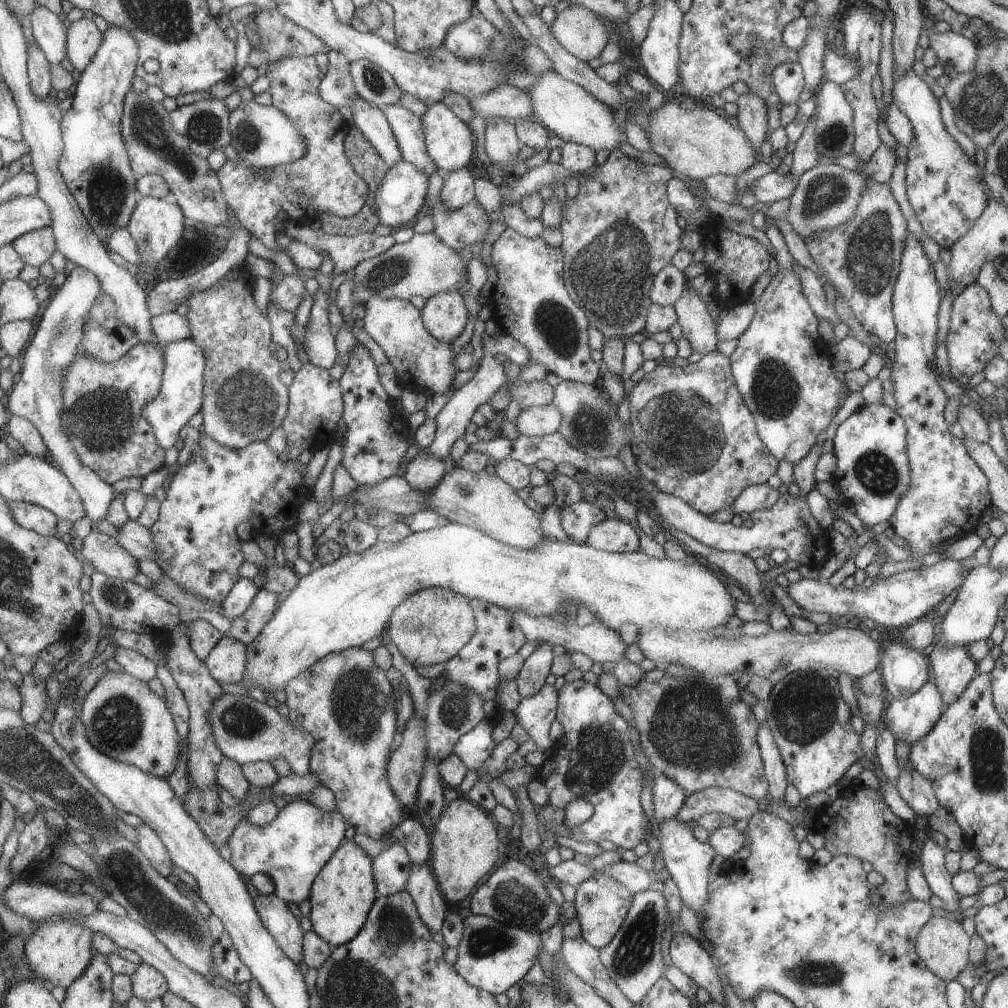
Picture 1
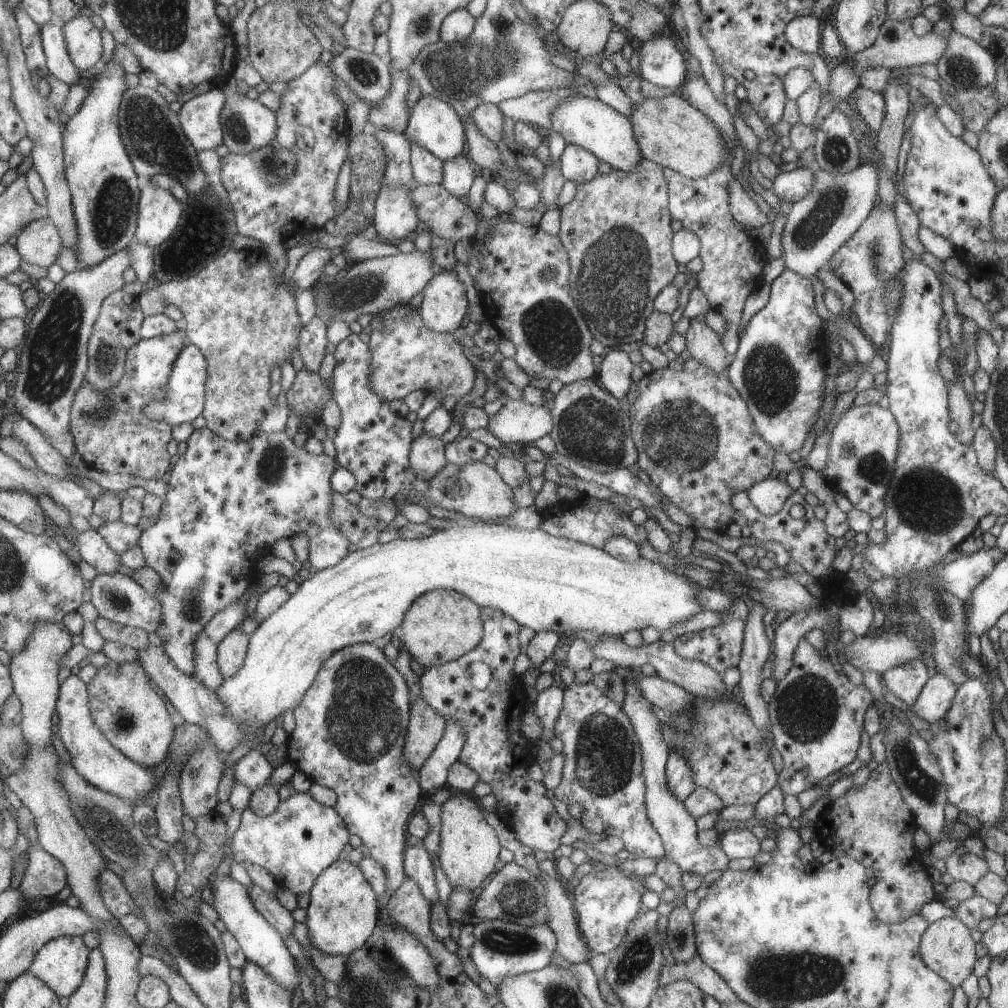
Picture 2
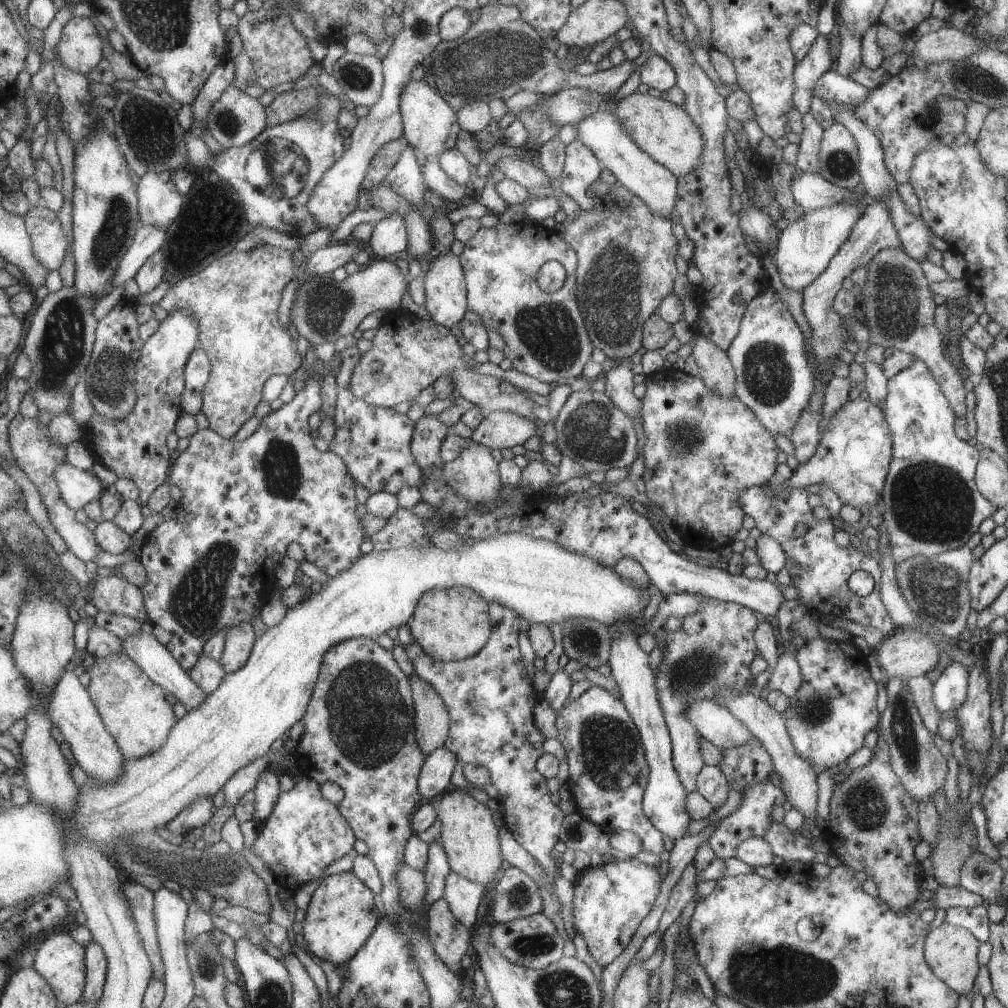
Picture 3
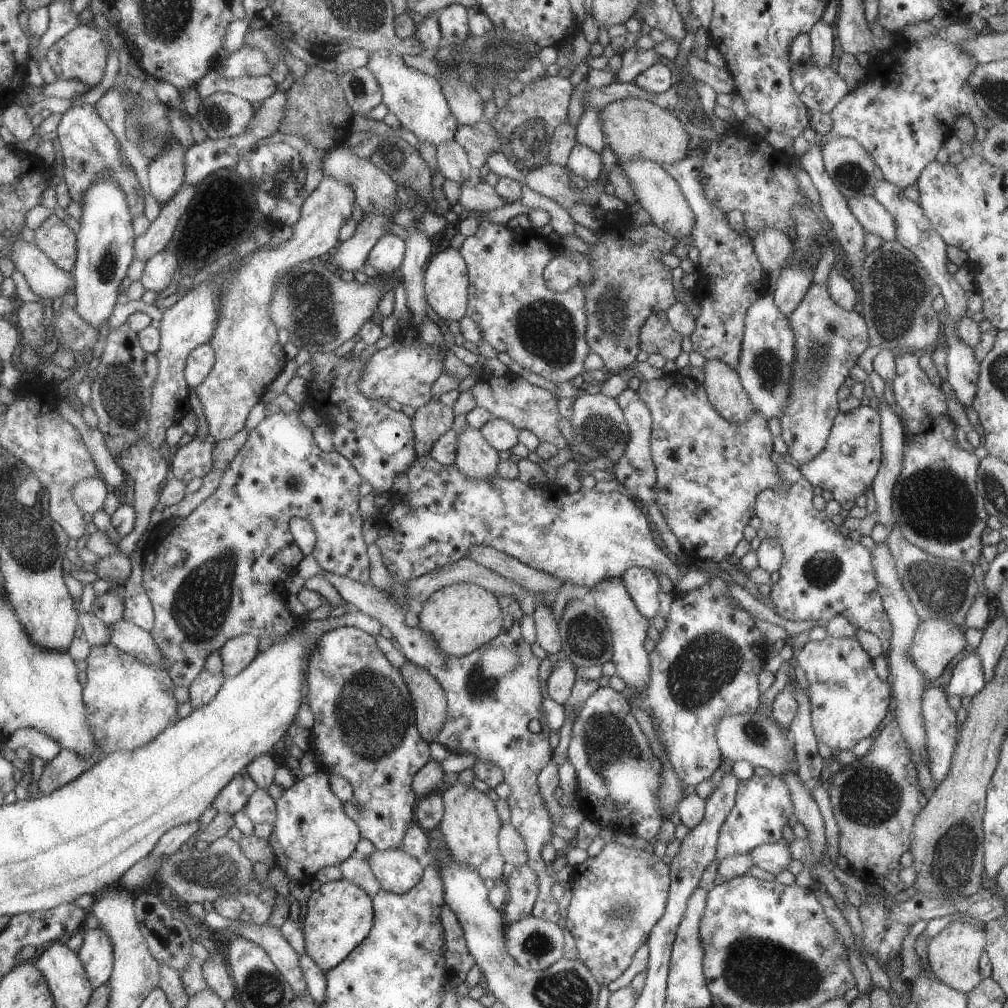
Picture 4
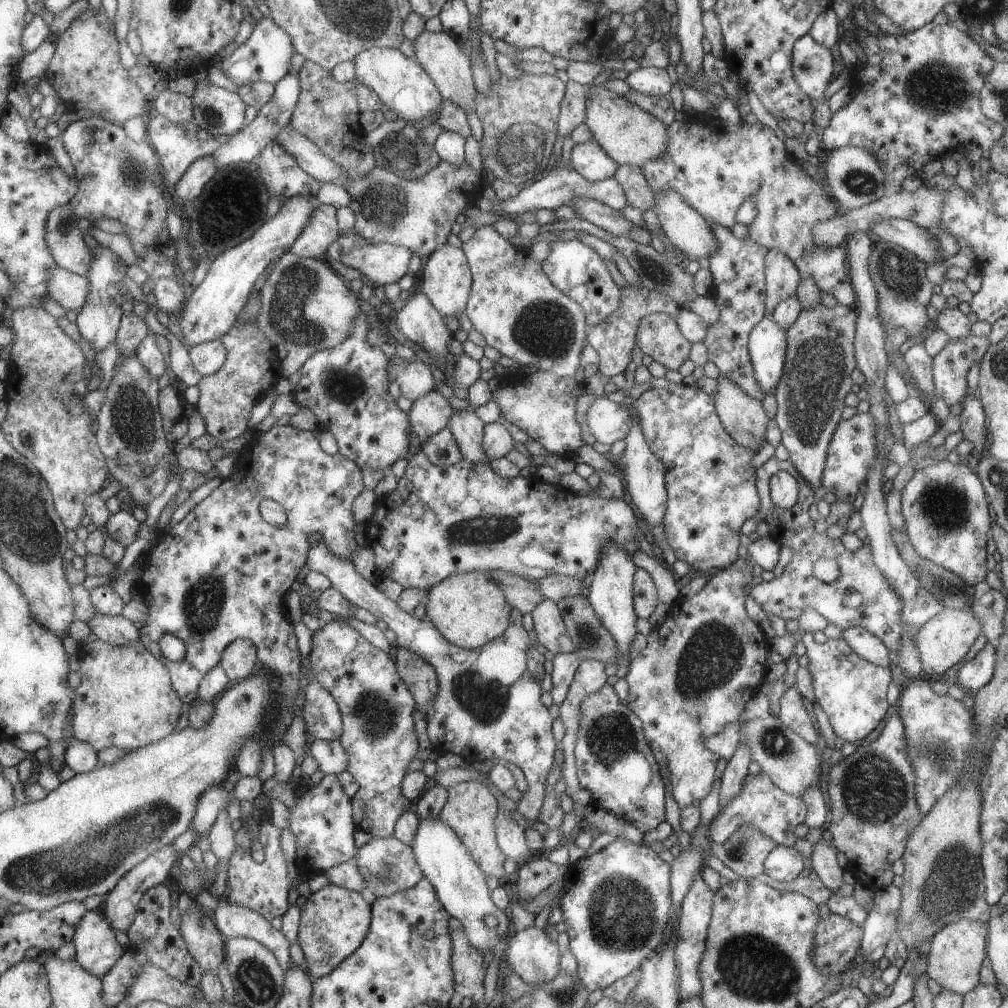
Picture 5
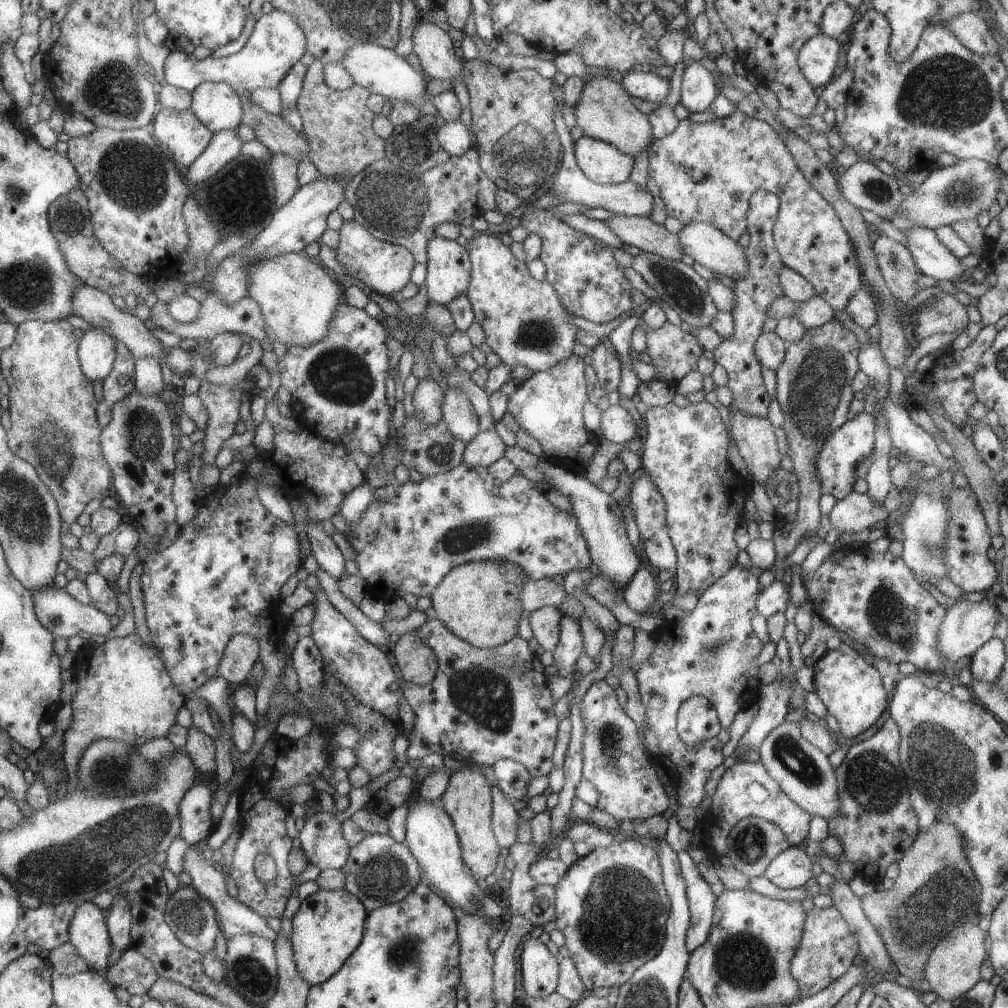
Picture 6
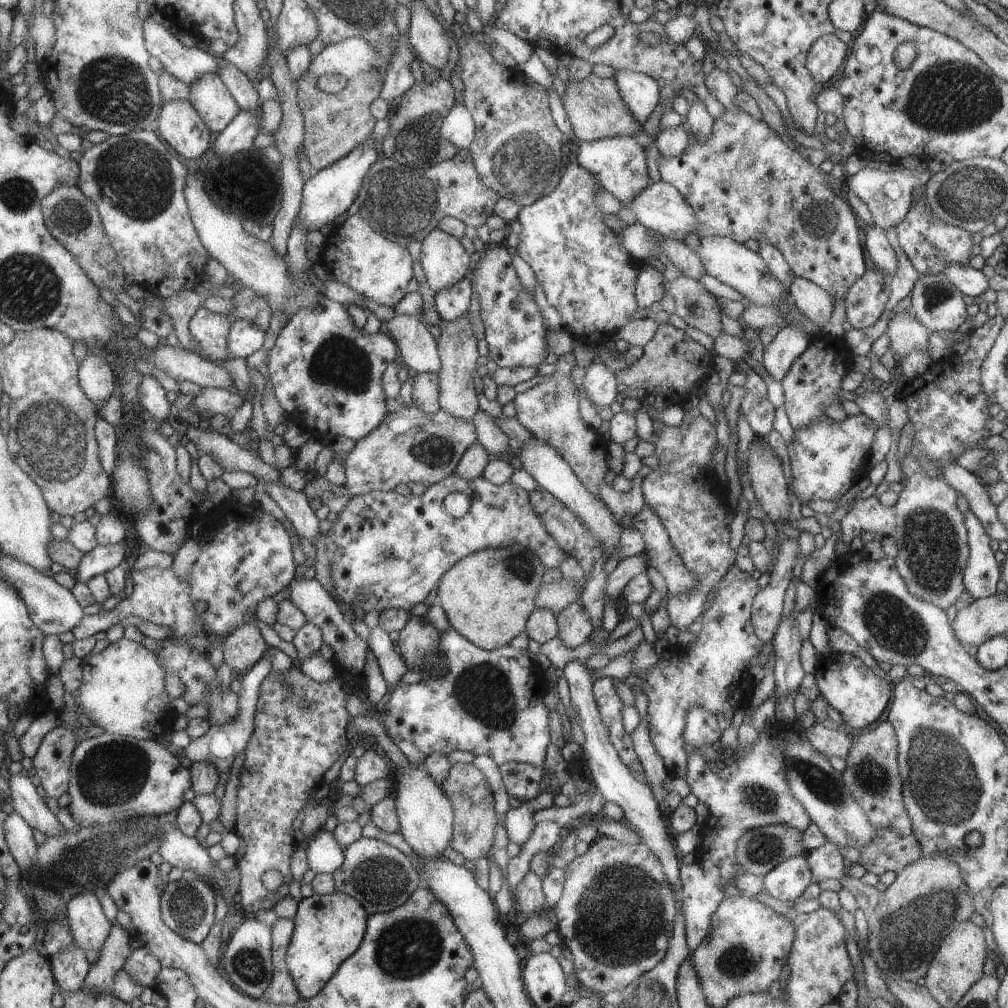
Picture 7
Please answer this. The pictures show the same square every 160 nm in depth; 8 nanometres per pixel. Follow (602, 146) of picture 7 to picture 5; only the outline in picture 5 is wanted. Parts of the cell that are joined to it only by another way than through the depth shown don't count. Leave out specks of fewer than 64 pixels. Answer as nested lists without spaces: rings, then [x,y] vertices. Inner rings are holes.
[[[593,139],[574,143],[568,160],[585,180],[591,182],[611,178],[619,166]]]

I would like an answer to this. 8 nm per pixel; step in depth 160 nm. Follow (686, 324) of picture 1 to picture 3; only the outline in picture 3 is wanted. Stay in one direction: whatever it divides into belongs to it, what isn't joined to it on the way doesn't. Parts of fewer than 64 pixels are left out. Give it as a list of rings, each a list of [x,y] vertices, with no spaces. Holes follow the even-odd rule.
[[[697,332],[690,344],[698,366],[697,377],[708,390],[724,399],[735,397],[735,375],[727,353]]]

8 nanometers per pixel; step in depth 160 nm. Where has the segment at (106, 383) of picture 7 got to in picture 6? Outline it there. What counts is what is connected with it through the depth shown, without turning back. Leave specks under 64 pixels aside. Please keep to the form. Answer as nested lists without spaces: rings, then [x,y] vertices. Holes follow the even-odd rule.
[[[94,327],[92,330],[86,331],[81,336],[81,340],[78,342],[78,361],[80,364],[81,372],[83,376],[91,383],[95,380],[103,382],[105,377],[111,372],[113,363],[115,362],[117,356],[114,350],[115,340],[108,333]]]

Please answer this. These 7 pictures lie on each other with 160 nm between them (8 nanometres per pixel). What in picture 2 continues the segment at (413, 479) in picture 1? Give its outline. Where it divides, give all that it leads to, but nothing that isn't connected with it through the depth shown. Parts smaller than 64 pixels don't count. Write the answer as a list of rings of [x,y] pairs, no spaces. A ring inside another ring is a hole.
[[[425,431],[411,441],[408,461],[414,473],[427,482],[445,466],[444,444],[441,437],[431,436]]]

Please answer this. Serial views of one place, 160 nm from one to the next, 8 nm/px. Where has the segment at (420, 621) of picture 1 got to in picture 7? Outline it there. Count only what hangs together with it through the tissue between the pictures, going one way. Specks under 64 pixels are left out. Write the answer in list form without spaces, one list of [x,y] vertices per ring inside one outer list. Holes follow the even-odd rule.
[[[515,542],[504,547],[484,548],[460,558],[441,575],[437,583],[436,603],[444,610],[454,631],[475,646],[492,651],[507,645],[512,638],[525,632],[526,620],[536,608],[534,600],[546,570],[535,553]]]

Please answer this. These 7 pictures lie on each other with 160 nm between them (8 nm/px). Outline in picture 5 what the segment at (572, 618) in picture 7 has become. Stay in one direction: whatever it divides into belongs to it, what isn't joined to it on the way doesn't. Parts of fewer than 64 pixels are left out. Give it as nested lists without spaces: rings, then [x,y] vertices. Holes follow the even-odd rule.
[[[557,653],[553,655],[550,673],[552,676],[550,694],[553,703],[558,705],[565,698],[579,662],[579,658],[573,653]]]

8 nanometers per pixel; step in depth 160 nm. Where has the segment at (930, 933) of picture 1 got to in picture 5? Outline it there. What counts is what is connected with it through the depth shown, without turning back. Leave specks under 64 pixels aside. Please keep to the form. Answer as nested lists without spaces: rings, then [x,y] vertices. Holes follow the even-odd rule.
[[[958,920],[944,926],[929,941],[926,978],[933,979],[942,989],[958,995],[964,995],[980,983],[979,968],[985,958],[985,926],[981,921]]]

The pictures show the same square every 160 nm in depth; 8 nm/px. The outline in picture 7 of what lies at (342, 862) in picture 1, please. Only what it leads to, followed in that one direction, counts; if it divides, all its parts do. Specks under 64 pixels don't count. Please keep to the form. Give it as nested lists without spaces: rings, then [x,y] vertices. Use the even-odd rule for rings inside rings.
[[[329,894],[302,898],[292,918],[294,929],[286,948],[285,966],[301,1001],[315,996],[333,976],[340,962],[357,950],[366,929],[365,909],[348,894]]]

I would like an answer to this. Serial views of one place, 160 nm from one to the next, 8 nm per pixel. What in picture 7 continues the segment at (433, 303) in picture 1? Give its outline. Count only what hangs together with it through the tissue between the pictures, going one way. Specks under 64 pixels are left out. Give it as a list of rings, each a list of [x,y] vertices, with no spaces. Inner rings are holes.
[[[431,230],[420,243],[420,265],[433,292],[453,286],[473,267],[474,256],[467,255],[459,239],[442,230]]]

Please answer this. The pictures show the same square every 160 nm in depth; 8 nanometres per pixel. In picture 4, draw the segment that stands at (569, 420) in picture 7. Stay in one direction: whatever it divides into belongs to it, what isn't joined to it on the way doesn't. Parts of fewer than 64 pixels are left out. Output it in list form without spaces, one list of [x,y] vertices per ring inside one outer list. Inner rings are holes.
[[[507,372],[499,378],[490,376],[487,382],[482,382],[478,378],[477,382],[469,388],[469,392],[473,395],[476,406],[488,410],[495,419],[503,419],[517,430],[529,430],[541,443],[553,444],[558,450],[569,446],[559,431],[557,422],[561,416],[557,411],[556,398],[549,391],[527,383],[519,375]]]

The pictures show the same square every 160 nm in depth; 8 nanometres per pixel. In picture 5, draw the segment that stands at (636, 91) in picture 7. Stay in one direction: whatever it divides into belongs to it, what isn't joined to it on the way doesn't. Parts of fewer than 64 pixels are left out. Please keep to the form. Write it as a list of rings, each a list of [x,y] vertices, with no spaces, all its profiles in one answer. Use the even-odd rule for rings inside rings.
[[[641,67],[627,73],[624,80],[630,89],[652,97],[664,97],[668,94],[671,80],[665,69]]]

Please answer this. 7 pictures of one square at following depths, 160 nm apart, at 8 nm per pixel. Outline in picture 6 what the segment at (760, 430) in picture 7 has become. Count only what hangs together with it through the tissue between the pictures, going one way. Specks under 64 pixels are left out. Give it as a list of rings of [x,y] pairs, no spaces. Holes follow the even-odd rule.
[[[756,190],[750,197],[746,212],[746,230],[749,243],[744,248],[748,274],[739,281],[731,279],[731,290],[736,296],[736,305],[731,312],[734,331],[730,338],[713,350],[714,362],[725,369],[728,381],[725,386],[732,392],[730,406],[748,417],[765,419],[770,398],[761,379],[760,362],[754,353],[755,339],[762,333],[761,325],[766,319],[765,309],[775,298],[783,295],[778,279],[782,260],[774,245],[772,228],[778,215],[780,200],[773,193]]]

